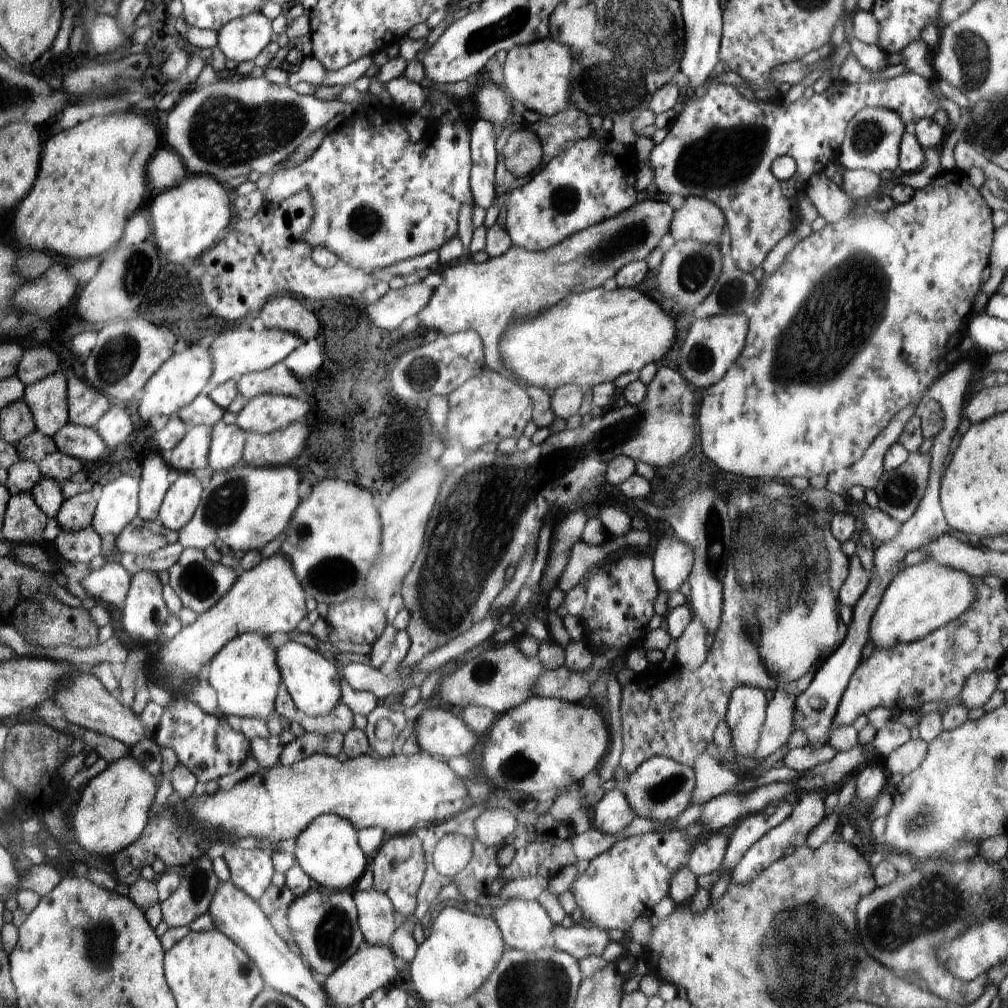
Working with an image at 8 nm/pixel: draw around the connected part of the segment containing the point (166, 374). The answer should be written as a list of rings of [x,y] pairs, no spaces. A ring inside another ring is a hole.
[[[190,346],[186,352],[176,354],[146,384],[137,406],[139,416],[149,422],[154,415],[173,417],[178,414],[206,392],[207,386],[211,383],[212,372],[214,372],[214,360],[208,350],[200,346]]]

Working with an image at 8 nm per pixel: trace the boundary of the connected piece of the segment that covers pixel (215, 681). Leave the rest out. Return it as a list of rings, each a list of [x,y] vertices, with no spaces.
[[[244,633],[232,639],[211,662],[209,681],[219,692],[219,701],[227,716],[260,718],[266,722],[276,716],[275,700],[282,678],[276,654],[278,652],[270,637],[263,637],[260,633]]]

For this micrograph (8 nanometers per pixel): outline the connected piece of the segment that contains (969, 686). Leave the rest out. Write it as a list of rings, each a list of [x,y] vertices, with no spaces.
[[[976,671],[962,690],[962,704],[968,709],[983,707],[998,688],[999,676],[994,671]]]

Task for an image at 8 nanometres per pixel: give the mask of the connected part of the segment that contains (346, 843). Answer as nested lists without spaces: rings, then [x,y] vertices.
[[[320,815],[296,841],[295,860],[300,868],[326,891],[344,891],[366,870],[366,856],[358,844],[357,830],[349,821],[336,815]]]

